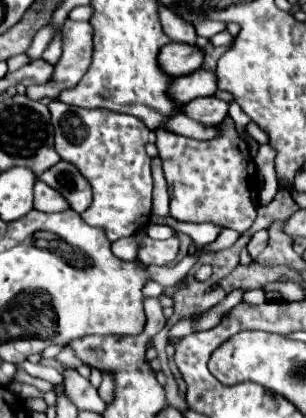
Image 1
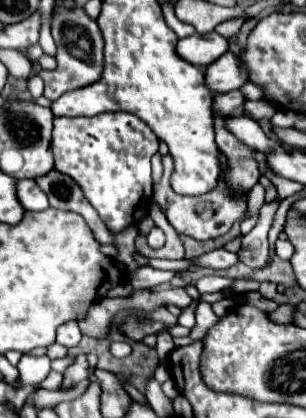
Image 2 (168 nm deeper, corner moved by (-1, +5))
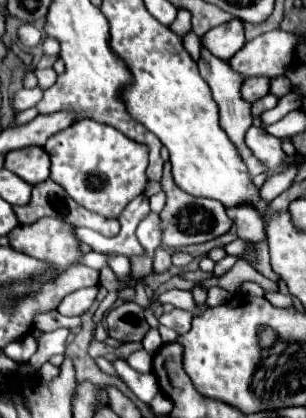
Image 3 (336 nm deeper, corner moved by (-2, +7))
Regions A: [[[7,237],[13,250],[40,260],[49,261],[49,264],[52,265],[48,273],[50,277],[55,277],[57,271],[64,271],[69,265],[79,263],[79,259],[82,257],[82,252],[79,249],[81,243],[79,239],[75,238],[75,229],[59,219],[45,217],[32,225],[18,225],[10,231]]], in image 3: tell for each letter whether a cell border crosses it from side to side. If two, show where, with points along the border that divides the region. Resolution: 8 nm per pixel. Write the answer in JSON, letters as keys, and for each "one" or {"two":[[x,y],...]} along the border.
{"A":"one"}

